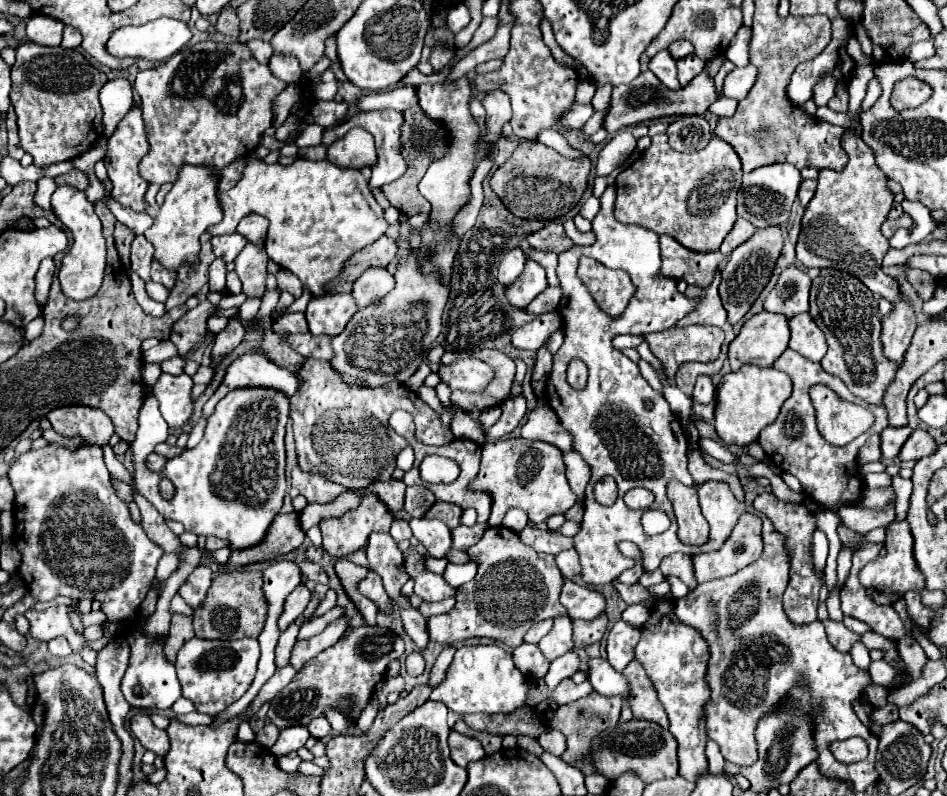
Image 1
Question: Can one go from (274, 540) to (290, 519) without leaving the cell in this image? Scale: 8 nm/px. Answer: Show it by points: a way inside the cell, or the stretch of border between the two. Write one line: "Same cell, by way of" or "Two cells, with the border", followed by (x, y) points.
Same cell, by way of (280, 529)

